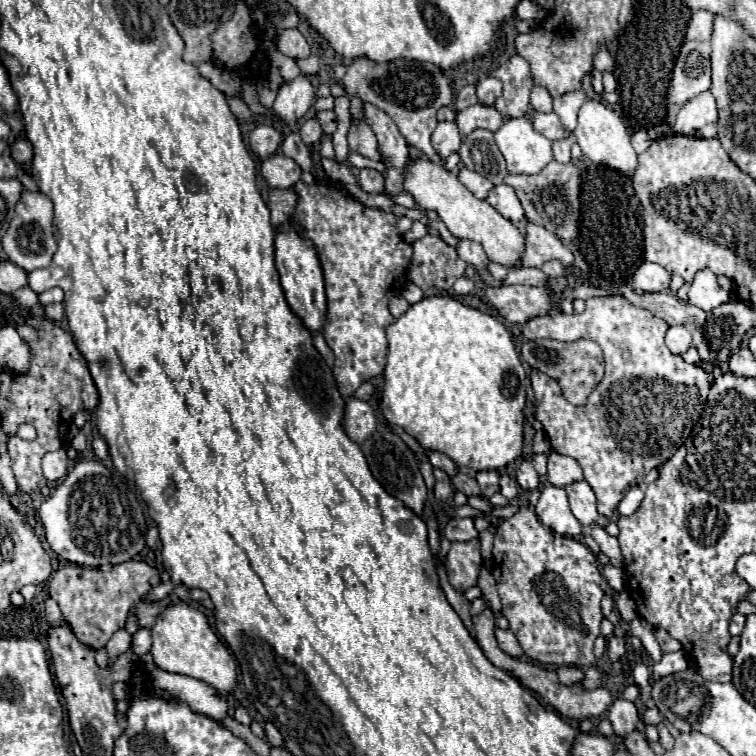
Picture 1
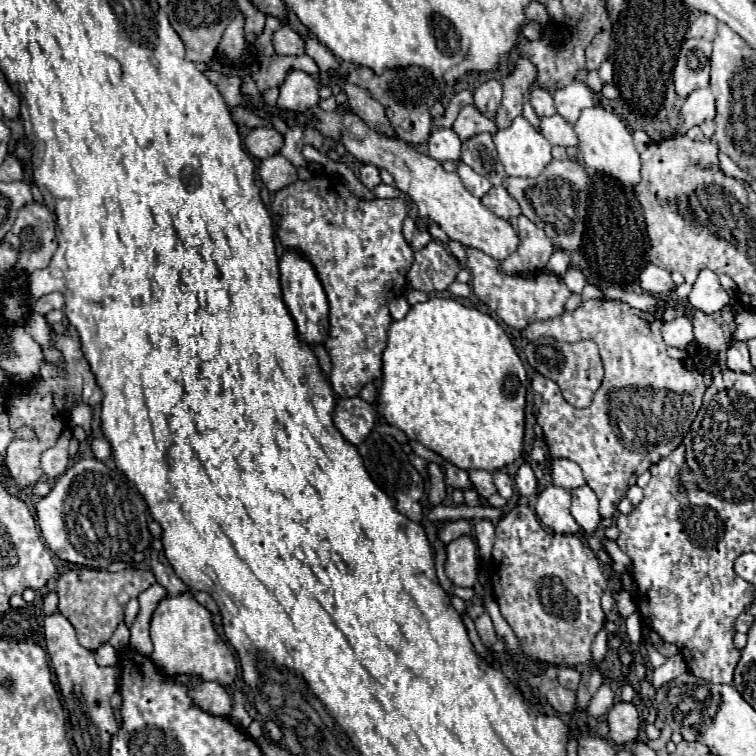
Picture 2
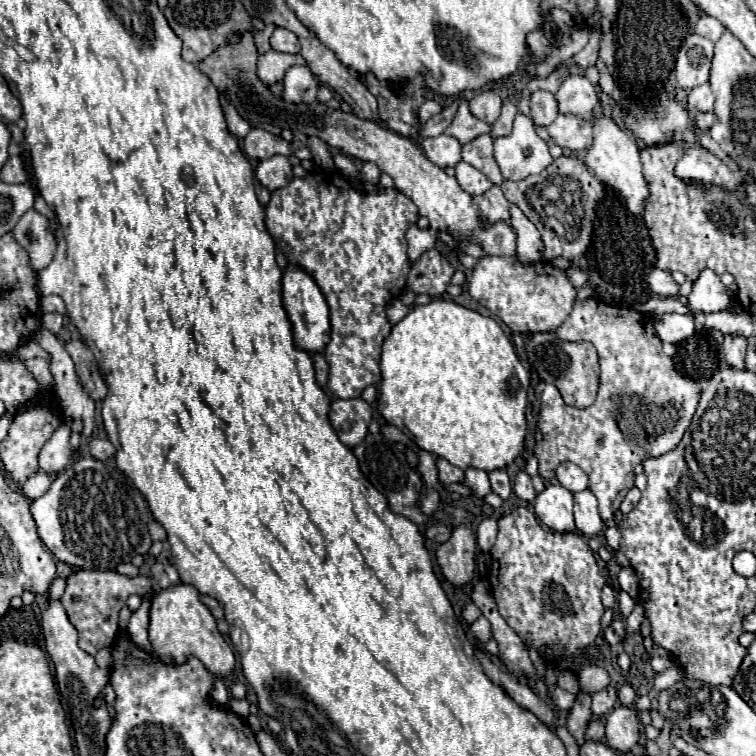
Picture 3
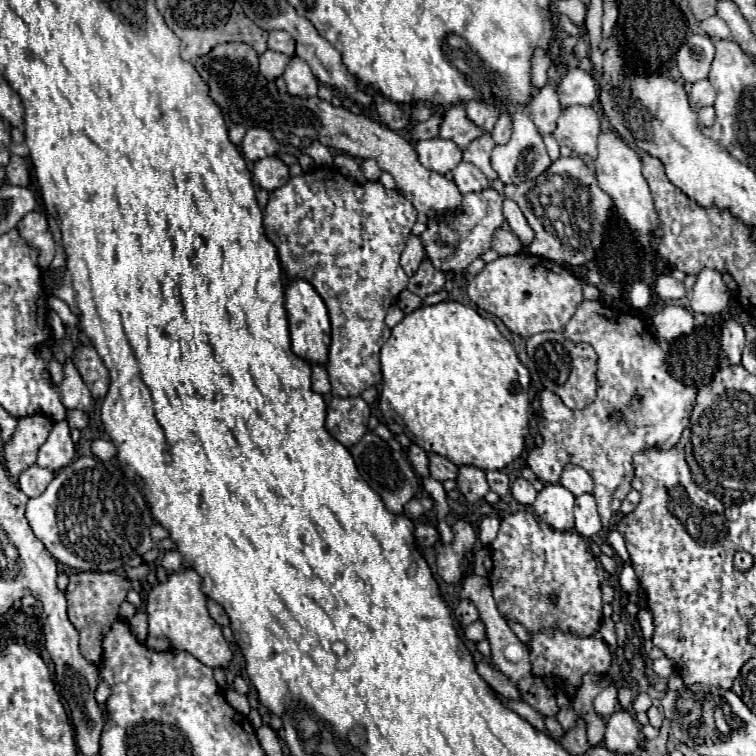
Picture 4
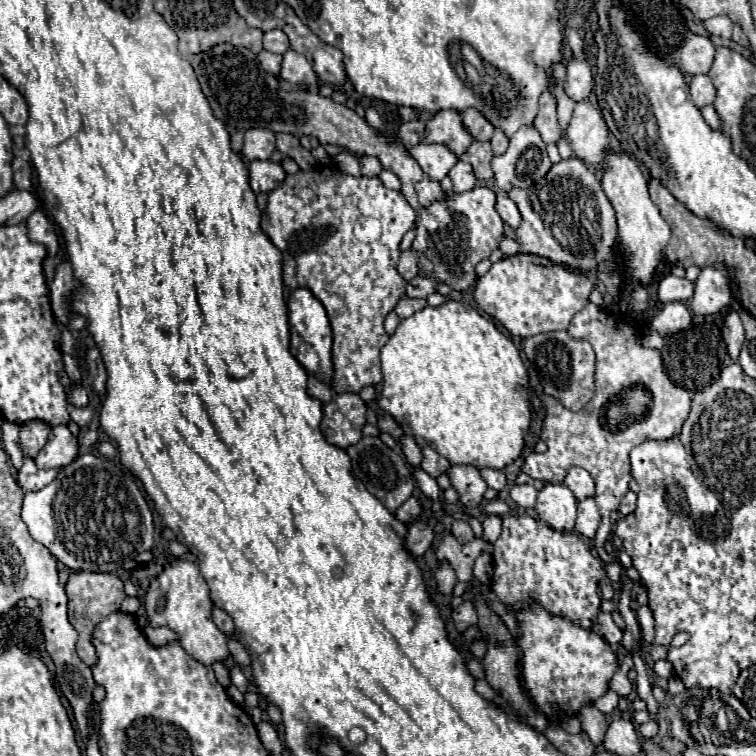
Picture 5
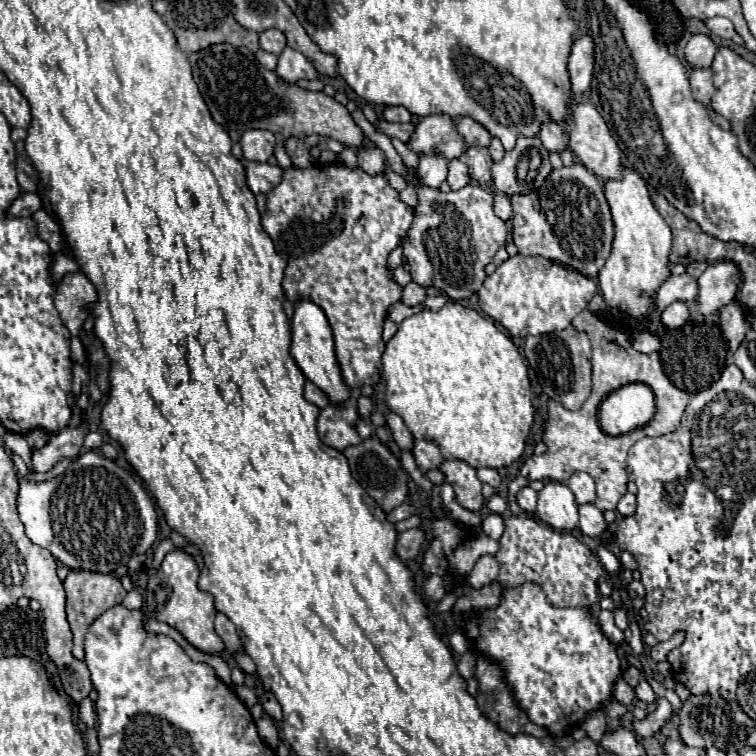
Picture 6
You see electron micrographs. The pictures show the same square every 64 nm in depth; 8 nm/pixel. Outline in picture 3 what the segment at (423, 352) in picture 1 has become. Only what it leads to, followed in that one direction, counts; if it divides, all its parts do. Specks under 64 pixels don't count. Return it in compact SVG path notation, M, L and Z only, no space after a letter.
M434 298L428 304L420 304L420 306L412 306L410 312L392 326L390 336L384 340L382 346L382 360L380 360L380 370L382 370L382 382L380 382L380 396L378 396L378 412L386 418L388 424L396 426L398 430L402 430L404 434L408 434L422 450L446 458L450 464L466 470L466 468L480 468L486 472L492 470L500 470L504 466L508 466L510 462L514 462L514 458L522 452L524 448L524 436L526 436L526 392L530 386L530 376L524 370L524 366L520 364L512 342L508 340L508 336L502 332L500 324L494 318L482 316L476 310L468 310L452 300L442 300L442 298Z

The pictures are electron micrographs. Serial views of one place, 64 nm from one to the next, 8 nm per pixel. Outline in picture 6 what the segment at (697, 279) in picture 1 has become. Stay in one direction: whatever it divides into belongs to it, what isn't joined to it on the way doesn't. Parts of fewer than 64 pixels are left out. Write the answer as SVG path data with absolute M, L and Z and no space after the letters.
M732 262L710 264L698 278L698 312L708 316L730 304L740 284L740 272Z

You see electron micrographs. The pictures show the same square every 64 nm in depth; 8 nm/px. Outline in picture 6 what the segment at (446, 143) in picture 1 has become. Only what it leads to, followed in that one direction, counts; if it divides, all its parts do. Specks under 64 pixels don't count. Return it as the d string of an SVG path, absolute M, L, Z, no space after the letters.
M418 154L418 176L422 182L430 188L440 188L440 184L446 180L448 164L450 160L444 154Z

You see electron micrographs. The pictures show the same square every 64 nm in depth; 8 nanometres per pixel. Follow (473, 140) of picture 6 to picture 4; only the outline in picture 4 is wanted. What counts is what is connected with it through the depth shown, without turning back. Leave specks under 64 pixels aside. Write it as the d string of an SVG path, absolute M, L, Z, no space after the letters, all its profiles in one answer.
M470 100L470 102L466 104L466 112L468 112L468 118L470 118L476 126L484 128L486 132L490 132L492 126L496 124L496 120L498 120L500 108L498 108L496 104L492 104L492 102Z

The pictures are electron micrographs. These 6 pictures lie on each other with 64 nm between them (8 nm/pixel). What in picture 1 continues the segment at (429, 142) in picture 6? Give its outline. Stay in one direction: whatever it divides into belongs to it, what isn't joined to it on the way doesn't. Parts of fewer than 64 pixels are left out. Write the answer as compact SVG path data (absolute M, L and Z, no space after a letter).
M474 104L458 112L456 124L460 128L460 134L466 136L468 132L476 128L488 128L496 132L504 124L504 116L494 108L494 106L484 106L484 104Z

